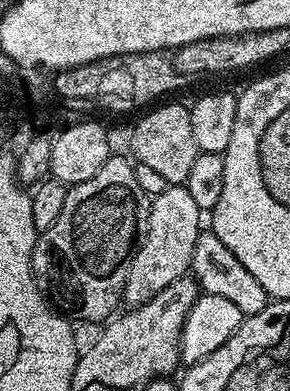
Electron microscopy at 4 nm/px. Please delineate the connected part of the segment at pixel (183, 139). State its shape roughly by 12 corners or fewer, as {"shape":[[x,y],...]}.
{"shape":[[189,105],[138,116],[128,152],[184,185],[199,152]]}

